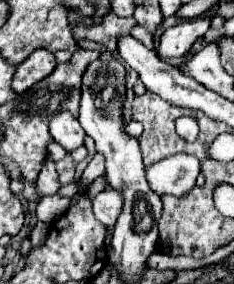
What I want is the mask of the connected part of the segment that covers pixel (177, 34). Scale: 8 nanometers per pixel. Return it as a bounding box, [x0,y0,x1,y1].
[158,20,210,58]

